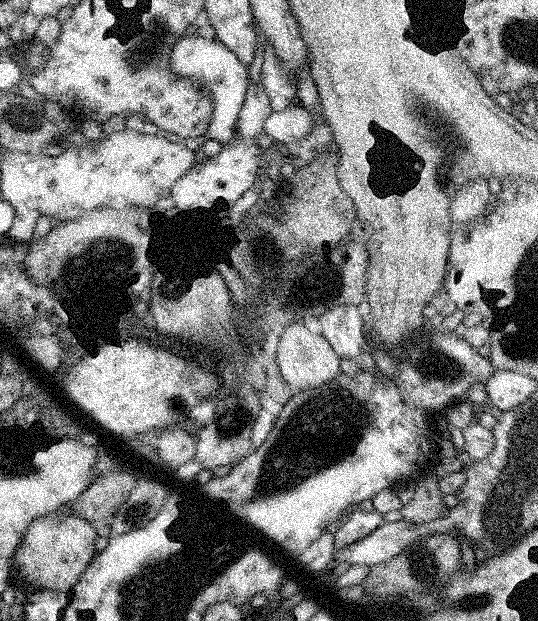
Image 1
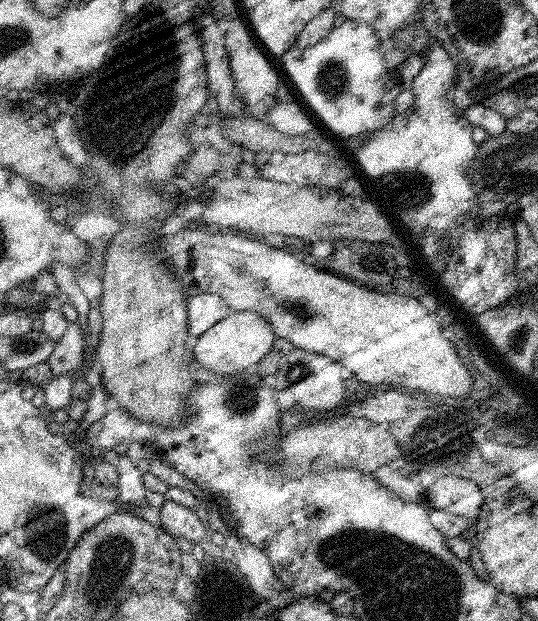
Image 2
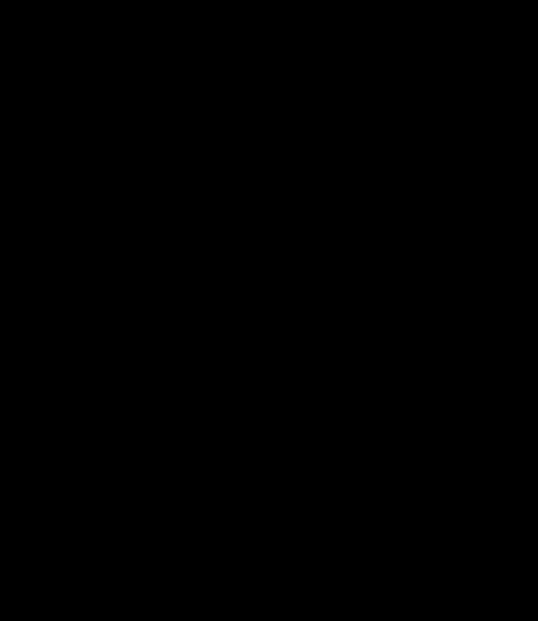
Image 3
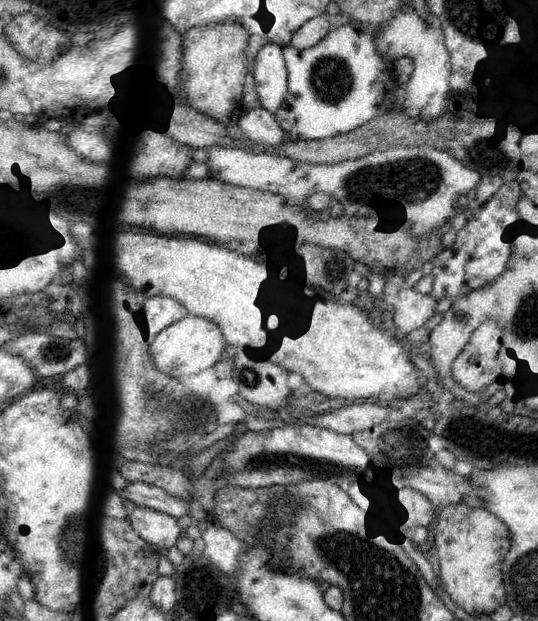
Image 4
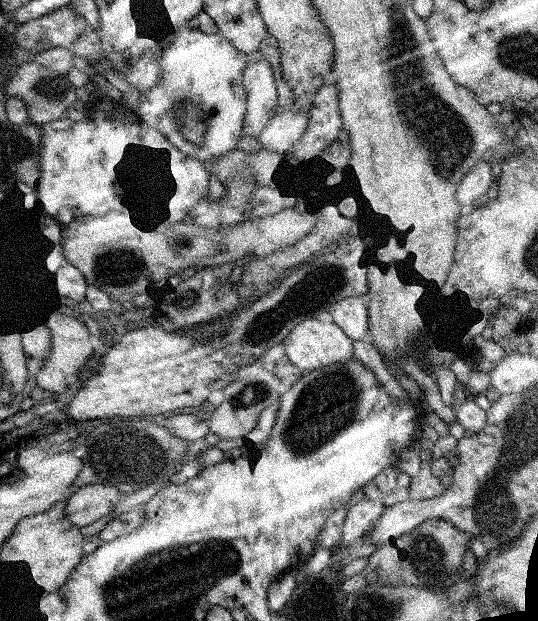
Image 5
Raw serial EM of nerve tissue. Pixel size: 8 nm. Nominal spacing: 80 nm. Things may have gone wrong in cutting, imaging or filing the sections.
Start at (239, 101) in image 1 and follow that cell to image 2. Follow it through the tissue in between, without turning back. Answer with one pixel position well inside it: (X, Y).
(340, 88)

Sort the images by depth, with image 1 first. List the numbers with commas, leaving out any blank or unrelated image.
1, 5, 2, 4

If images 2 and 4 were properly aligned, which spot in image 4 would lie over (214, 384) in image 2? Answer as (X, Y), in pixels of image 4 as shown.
(173, 384)

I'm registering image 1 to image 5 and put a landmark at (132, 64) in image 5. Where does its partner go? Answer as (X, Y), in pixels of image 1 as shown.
(111, 82)

